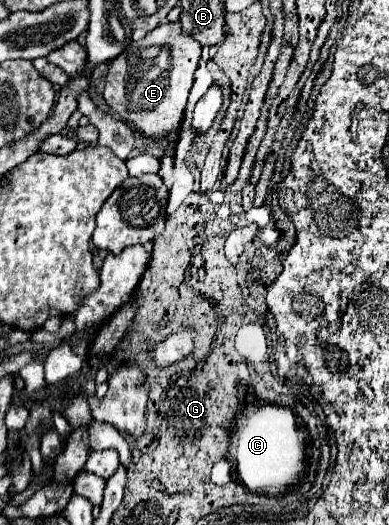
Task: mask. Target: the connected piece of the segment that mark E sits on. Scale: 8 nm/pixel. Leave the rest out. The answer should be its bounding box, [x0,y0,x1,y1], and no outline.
[104,21,200,143]

